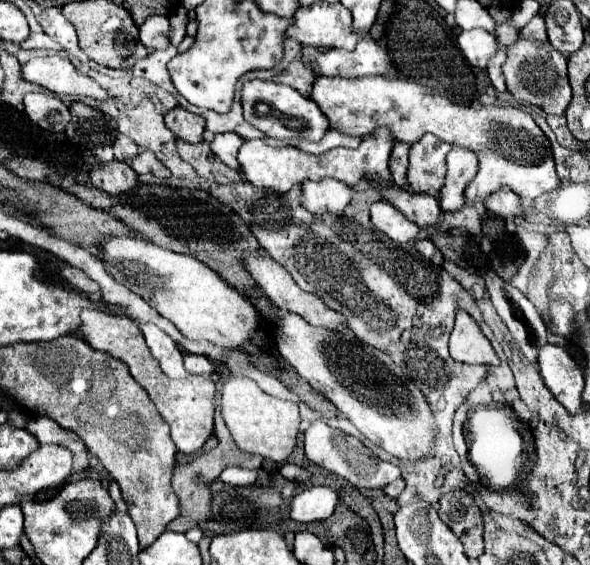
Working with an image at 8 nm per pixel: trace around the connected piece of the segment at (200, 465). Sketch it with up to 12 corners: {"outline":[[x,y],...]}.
{"outline":[[215,415],[219,445],[175,465],[181,515],[169,523],[185,533],[211,519],[209,485],[229,465],[257,469],[263,457],[235,445]]}

